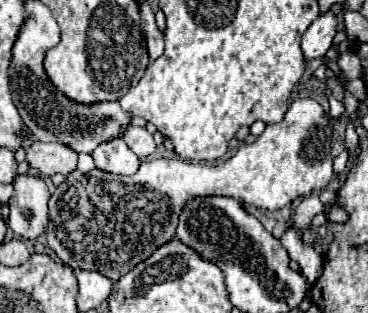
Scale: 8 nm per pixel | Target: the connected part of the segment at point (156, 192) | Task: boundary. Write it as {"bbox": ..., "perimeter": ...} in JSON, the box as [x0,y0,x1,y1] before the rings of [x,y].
{"bbox":[45,98,345,282],"perimeter":[[[299,98],[289,106],[283,122],[269,124],[253,144],[241,144],[239,150],[225,162],[201,164],[177,158],[159,158],[143,162],[141,170],[133,176],[115,176],[99,168],[91,172],[75,170],[57,186],[49,200],[49,226],[45,230],[47,246],[69,268],[103,272],[103,276],[107,276],[111,282],[117,282],[131,268],[135,268],[135,264],[147,260],[155,248],[167,244],[167,240],[175,236],[179,212],[197,196],[229,196],[261,210],[279,210],[299,196],[321,192],[333,176],[335,156],[345,148],[345,126],[345,114],[333,120],[325,114],[317,100]]]}

